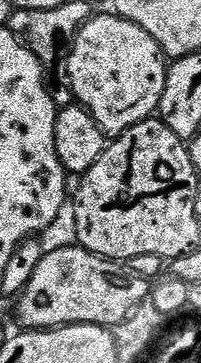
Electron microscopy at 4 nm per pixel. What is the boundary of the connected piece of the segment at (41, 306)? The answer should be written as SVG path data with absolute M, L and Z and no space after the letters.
M56 248L45 251L34 278L20 293L16 304L19 327L24 330L68 328L72 324L96 324L111 329L120 324L131 312L145 303L150 296L150 282L132 271L127 263L107 260L90 250Z

